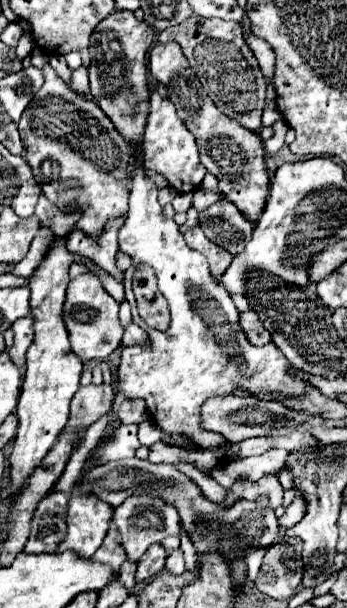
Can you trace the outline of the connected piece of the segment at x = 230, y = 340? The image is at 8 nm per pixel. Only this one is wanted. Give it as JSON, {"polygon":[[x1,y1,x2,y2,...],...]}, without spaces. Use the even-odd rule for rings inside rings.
{"polygon":[[143,154,133,156,133,170,131,170,131,190,129,190,129,214,119,230,119,248,127,252,133,260,131,268,125,271,123,285,126,300,131,306,133,322,141,326,149,338,151,338,151,348,123,348,121,352,121,362,117,368,117,392,125,394,127,398,143,398,147,402,147,410,151,418,157,422,157,426,167,432,167,434,183,434,187,440,191,440,197,448,207,450,207,448,223,448,229,446,229,442,221,434,211,434,209,430,203,430,199,426,199,410,201,404,219,394,281,394,285,398,303,398,303,394,309,390,309,382,305,378,305,372,299,370,297,366,291,366,287,358,283,358,283,352,275,346,263,346,255,348,243,334,239,326,239,310,235,308,229,292,219,286,217,280,211,278,209,274,209,264,207,258,195,250,191,250,185,244,185,238,179,230,179,226,173,220,167,220,163,216,163,208,157,202,157,186,155,182,147,176,147,168,143,166],[137,264,147,264,155,270,159,290,169,302,171,310,171,324,165,332,161,330,149,330,149,326,141,320,139,316,136,299,132,290,132,279,137,268]]}

